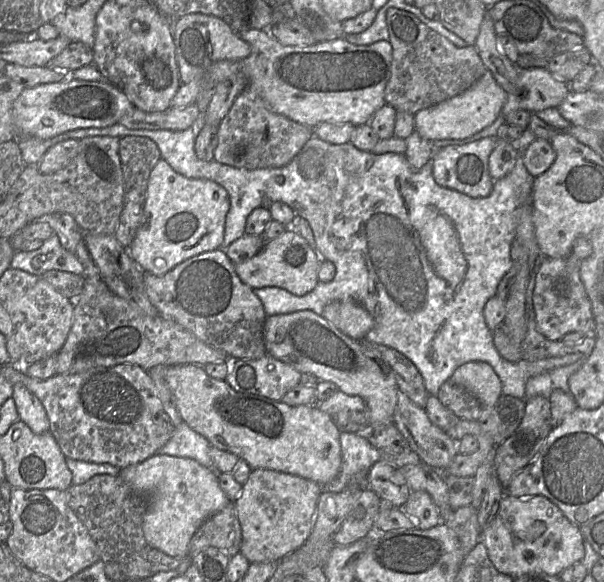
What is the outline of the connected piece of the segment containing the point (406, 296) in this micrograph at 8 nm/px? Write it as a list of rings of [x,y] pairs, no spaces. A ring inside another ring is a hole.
[[[120,123],[104,127],[104,128],[80,128],[76,130],[70,130],[59,134],[53,138],[40,139],[31,136],[16,136],[18,146],[21,152],[21,156],[24,160],[24,169],[26,166],[37,166],[38,162],[42,159],[45,152],[53,145],[67,140],[67,139],[83,139],[85,137],[91,136],[110,136],[110,137],[126,137],[126,136],[142,136],[153,140],[159,150],[161,158],[163,158],[177,173],[182,174],[188,178],[202,178],[215,181],[216,183],[223,186],[228,192],[230,207],[226,214],[225,225],[224,225],[224,237],[223,243],[229,243],[229,245],[245,234],[245,224],[248,215],[257,207],[262,206],[263,197],[266,197],[270,202],[283,202],[290,206],[294,212],[308,221],[313,236],[315,239],[314,248],[320,255],[321,259],[326,259],[331,261],[335,266],[334,278],[327,283],[318,282],[315,288],[304,296],[296,296],[285,289],[278,287],[263,287],[253,289],[253,293],[260,299],[263,304],[264,311],[268,316],[273,316],[277,314],[287,314],[291,312],[296,312],[300,310],[310,310],[314,313],[321,315],[324,307],[334,301],[347,301],[352,300],[362,307],[364,307],[369,314],[374,319],[374,327],[366,334],[365,340],[368,343],[382,345],[391,349],[394,349],[404,355],[408,360],[410,360],[420,375],[423,378],[424,386],[429,395],[436,395],[440,386],[447,380],[451,374],[460,365],[465,362],[472,360],[485,361],[492,366],[496,374],[498,375],[501,385],[502,394],[512,395],[523,400],[526,398],[526,383],[532,376],[538,375],[540,373],[566,366],[575,363],[578,360],[586,358],[588,355],[581,353],[567,354],[566,356],[560,357],[550,357],[546,359],[541,359],[537,361],[518,361],[511,362],[504,359],[496,350],[493,343],[492,331],[487,327],[484,320],[484,306],[487,301],[497,294],[498,285],[503,278],[503,276],[511,269],[512,260],[510,256],[510,249],[513,240],[515,239],[516,227],[517,227],[517,217],[516,210],[526,203],[532,204],[532,191],[534,178],[528,173],[524,163],[523,163],[523,152],[520,152],[516,164],[513,170],[505,177],[498,179],[494,182],[492,192],[487,197],[482,198],[471,198],[465,194],[459,193],[455,190],[439,186],[432,175],[433,163],[430,159],[427,161],[419,170],[413,169],[408,163],[404,154],[396,153],[384,153],[384,154],[373,154],[371,151],[362,151],[356,148],[350,142],[344,144],[331,144],[323,141],[316,137],[315,135],[305,143],[302,149],[297,153],[297,155],[285,166],[278,168],[260,168],[248,170],[245,168],[237,168],[230,165],[219,163],[215,160],[203,161],[199,159],[194,150],[195,139],[197,137],[197,126],[190,127],[182,131],[172,131],[172,130],[147,130],[147,129],[129,129]]]

